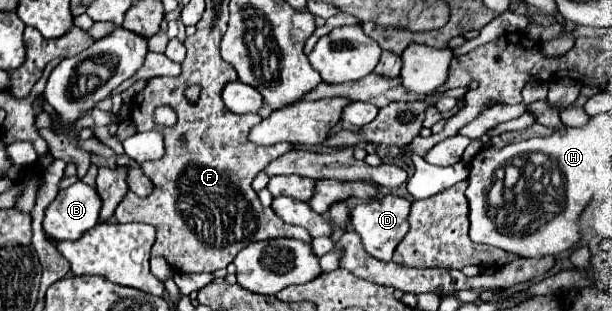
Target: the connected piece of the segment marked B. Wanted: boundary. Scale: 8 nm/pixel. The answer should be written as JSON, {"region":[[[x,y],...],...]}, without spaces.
{"region":[[[78,181],[60,189],[56,199],[48,205],[44,217],[44,231],[56,241],[74,241],[98,223],[102,197],[96,187]]]}

